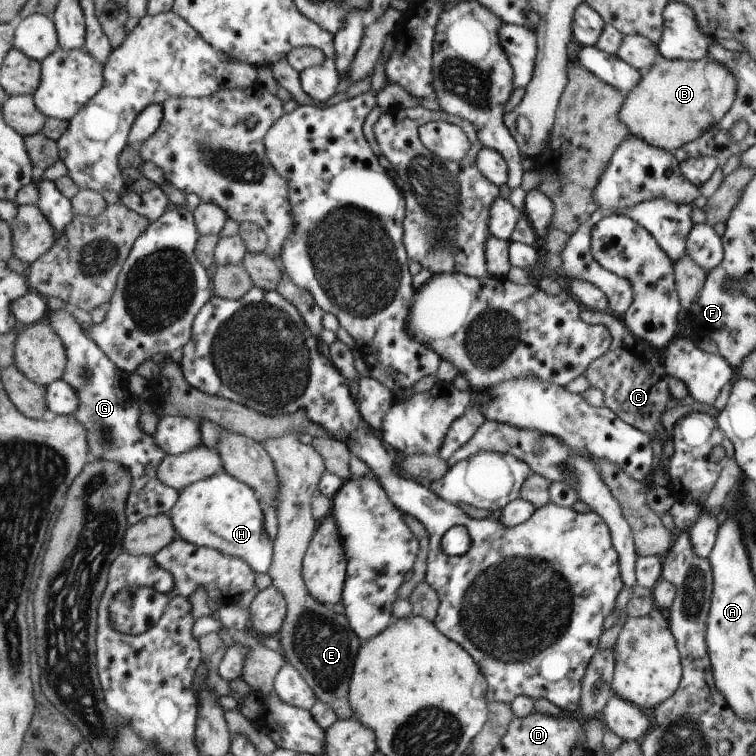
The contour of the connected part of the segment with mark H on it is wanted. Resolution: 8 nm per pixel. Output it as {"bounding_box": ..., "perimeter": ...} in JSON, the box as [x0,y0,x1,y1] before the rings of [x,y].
{"bounding_box":[169,473,272,574],"perimeter":[[[227,473],[213,475],[197,481],[180,491],[176,504],[169,509],[174,530],[181,535],[181,539],[220,551],[232,557],[241,559],[257,574],[265,574],[272,564],[272,542],[268,539],[263,526],[261,504],[255,499],[253,490],[244,483],[234,479]]]}

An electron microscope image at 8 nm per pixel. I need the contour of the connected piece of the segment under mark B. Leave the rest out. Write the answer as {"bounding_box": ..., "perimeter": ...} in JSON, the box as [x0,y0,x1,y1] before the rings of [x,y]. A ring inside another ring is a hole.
{"bounding_box":[618,54,737,152],"perimeter":[[[659,54],[651,69],[641,75],[640,83],[629,91],[618,119],[646,143],[673,152],[725,117],[737,97],[736,78],[711,57],[696,61],[663,59]]]}

